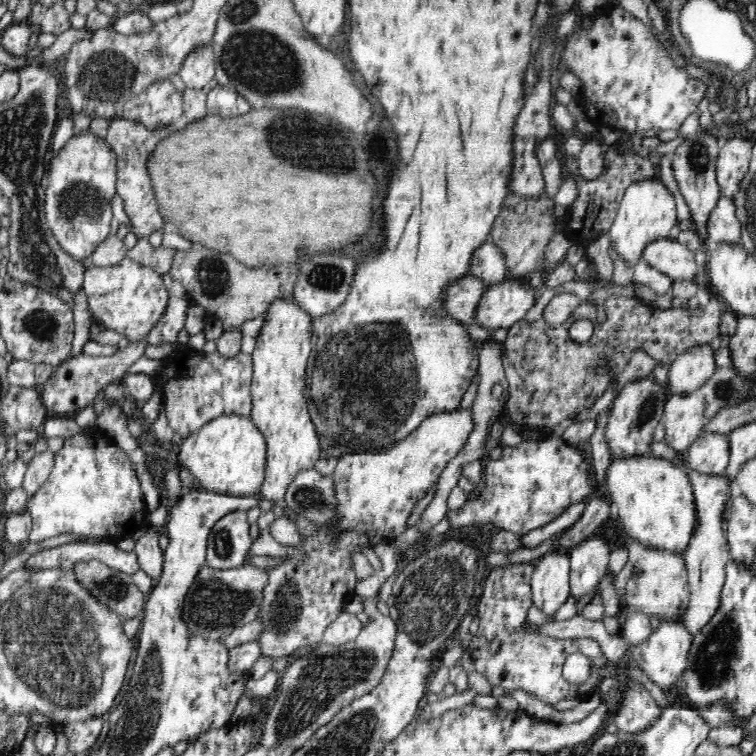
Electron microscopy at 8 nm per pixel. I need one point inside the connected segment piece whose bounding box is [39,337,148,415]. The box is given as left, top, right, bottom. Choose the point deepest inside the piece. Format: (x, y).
(79, 381)

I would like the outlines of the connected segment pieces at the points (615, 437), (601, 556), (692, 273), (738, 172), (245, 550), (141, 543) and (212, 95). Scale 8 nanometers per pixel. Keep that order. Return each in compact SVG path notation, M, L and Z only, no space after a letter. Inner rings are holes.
M653 375L628 382L614 398L609 410L608 422L604 429L610 452L615 458L625 460L650 451L652 434L663 416L665 402L670 397L667 384L660 384Z
M602 538L585 539L572 547L570 558L570 596L580 600L582 596L597 590L598 584L607 574L610 550Z
M669 236L646 245L642 258L673 281L692 281L698 274L694 252Z
M733 136L726 143L717 156L717 183L722 196L732 199L748 172L755 146L740 136Z
M247 512L231 513L223 517L208 536L205 563L220 570L247 565L252 545Z
M148 529L148 532L135 542L135 550L139 569L144 570L152 580L157 581L163 571L163 554L158 543L160 533Z
M216 85L207 93L207 112L222 117L235 117L246 114L250 109L250 103L234 89Z

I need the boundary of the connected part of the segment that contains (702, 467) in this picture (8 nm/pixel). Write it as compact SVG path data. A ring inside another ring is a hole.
M700 434L687 448L687 467L702 474L722 474L729 463L729 437Z

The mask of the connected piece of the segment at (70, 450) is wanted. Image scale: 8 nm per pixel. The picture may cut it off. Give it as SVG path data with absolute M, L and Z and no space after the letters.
M96 425L90 428L90 430L84 429L80 434L65 438L62 448L55 453L54 468L52 468L47 478L47 483L44 483L40 487L40 490L30 498L26 511L31 515L33 523L29 538L27 539L28 542L40 542L52 538L52 536L60 536L62 534L76 534L76 536L108 537L111 542L116 544L121 538L130 537L137 529L142 528L144 519L148 516L148 511L143 500L142 487L140 487L140 479L136 477L136 471L132 468L132 461L128 459L126 451L116 446L112 438L99 432Z

